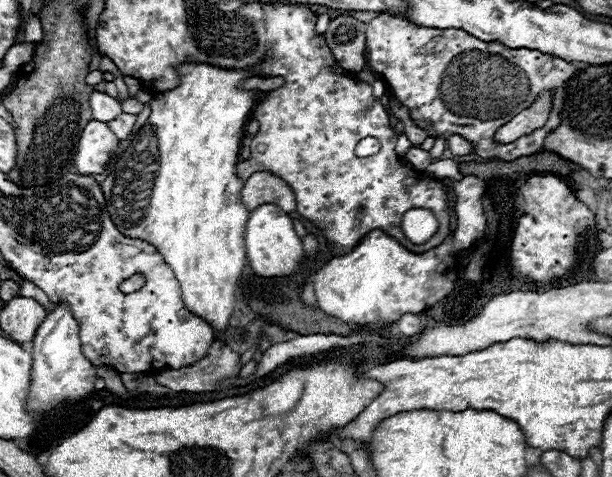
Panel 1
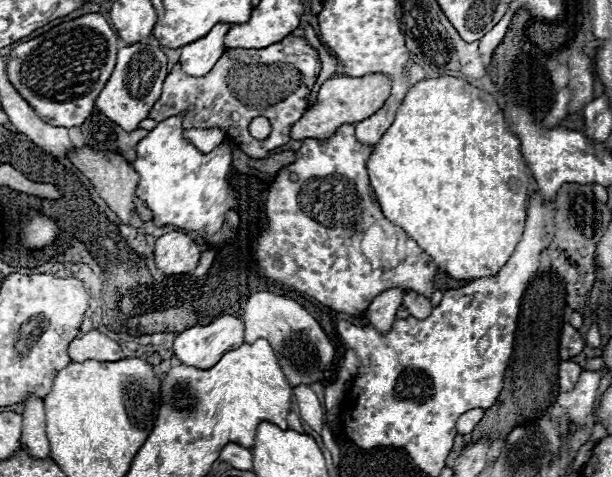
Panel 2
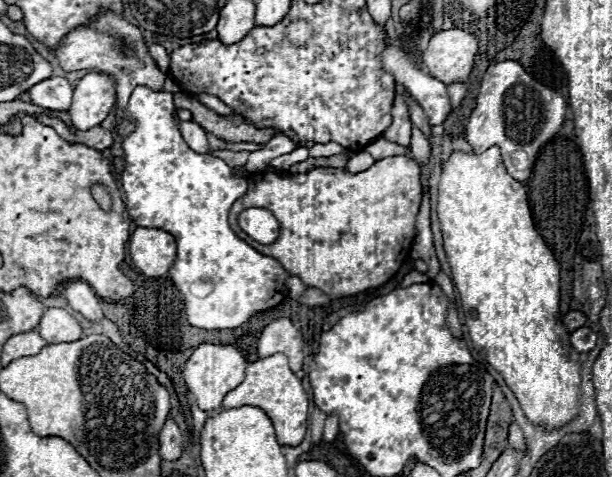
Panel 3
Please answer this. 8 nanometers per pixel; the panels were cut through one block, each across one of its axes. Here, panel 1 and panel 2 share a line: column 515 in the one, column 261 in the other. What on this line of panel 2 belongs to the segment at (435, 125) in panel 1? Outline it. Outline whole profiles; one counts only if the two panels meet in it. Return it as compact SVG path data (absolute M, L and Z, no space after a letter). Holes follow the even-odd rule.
M294 34L260 50L226 50L214 68L200 78L186 76L180 64L176 64L164 82L162 96L154 104L150 118L162 122L184 112L184 128L222 128L250 158L262 160L270 150L290 140L290 128L308 108L308 94L314 88L318 72L318 52L306 38ZM256 116L264 116L272 124L272 134L266 140L256 140L248 132Z

